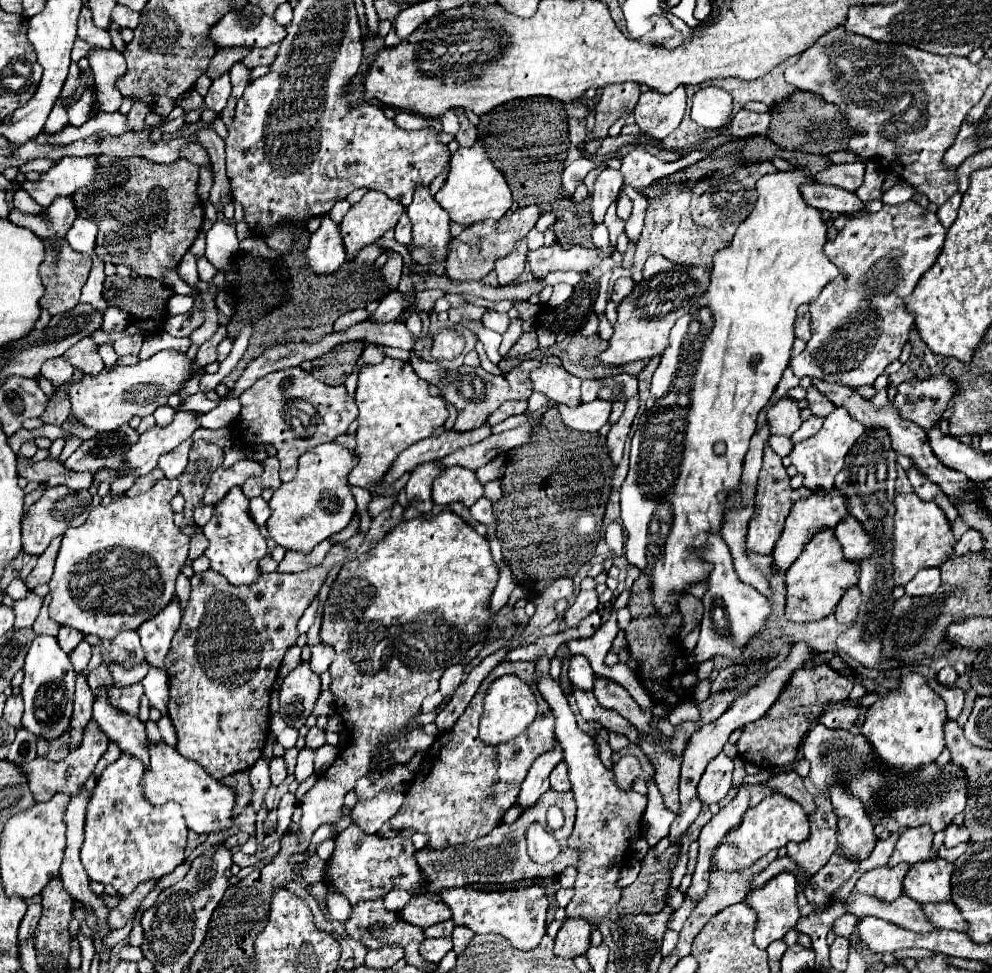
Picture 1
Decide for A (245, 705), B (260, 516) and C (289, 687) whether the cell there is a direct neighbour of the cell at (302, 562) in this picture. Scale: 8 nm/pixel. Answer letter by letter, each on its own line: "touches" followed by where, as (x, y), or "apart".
A: touches (311, 568)
B: apart
C: apart

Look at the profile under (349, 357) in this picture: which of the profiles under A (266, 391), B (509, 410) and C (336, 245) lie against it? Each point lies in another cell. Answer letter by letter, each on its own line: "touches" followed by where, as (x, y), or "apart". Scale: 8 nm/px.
A: touches (323, 382)
B: apart
C: apart

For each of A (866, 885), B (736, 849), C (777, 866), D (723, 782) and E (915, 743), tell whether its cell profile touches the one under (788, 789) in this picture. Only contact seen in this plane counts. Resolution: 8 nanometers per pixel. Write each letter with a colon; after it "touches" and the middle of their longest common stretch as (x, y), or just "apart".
A: apart
B: touches (796, 802)
C: apart
D: apart
E: apart

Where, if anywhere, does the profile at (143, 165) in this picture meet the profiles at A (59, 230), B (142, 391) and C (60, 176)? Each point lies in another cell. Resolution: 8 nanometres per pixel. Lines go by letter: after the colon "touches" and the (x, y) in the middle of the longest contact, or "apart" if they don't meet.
A: touches (76, 205)
B: apart
C: touches (93, 180)

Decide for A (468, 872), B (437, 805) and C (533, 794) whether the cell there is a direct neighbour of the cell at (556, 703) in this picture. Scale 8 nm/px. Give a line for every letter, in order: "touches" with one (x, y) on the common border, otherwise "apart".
A: touches (572, 829)
B: touches (545, 701)
C: touches (561, 748)

